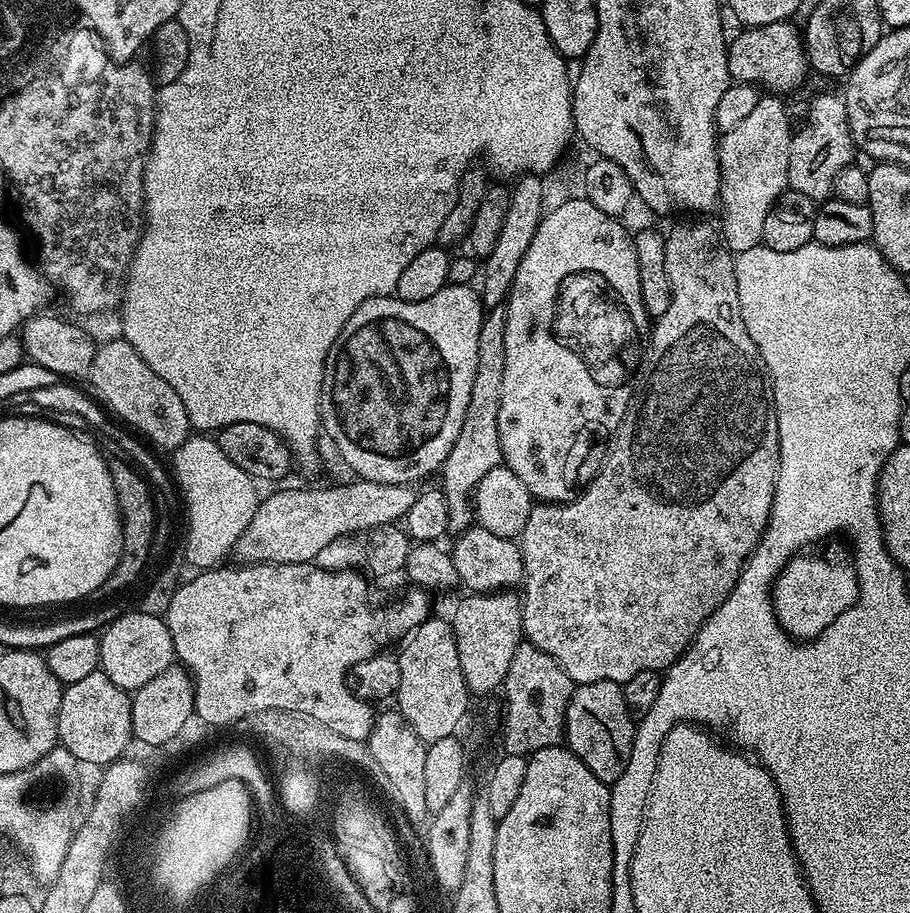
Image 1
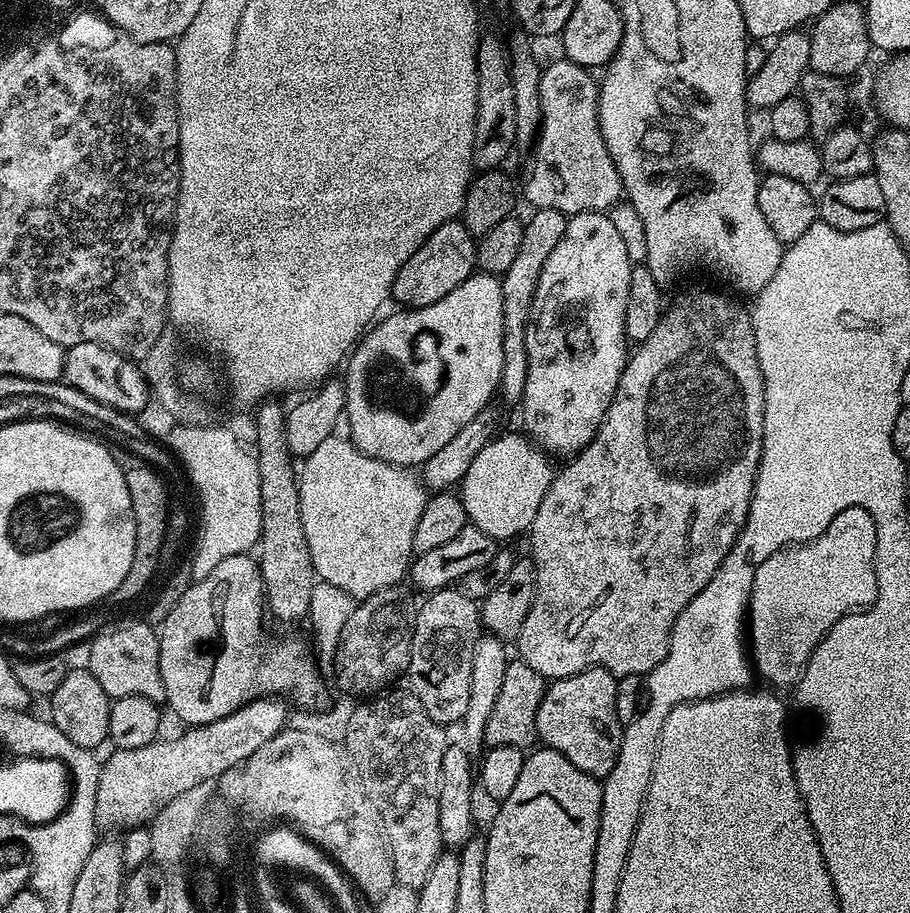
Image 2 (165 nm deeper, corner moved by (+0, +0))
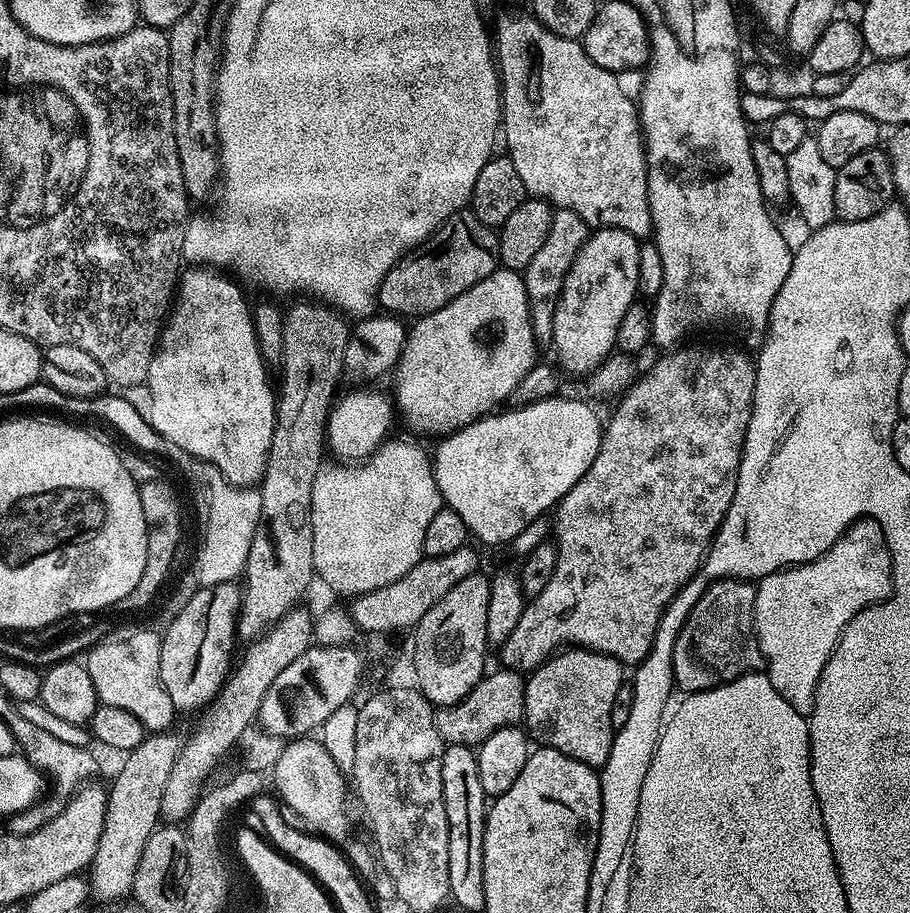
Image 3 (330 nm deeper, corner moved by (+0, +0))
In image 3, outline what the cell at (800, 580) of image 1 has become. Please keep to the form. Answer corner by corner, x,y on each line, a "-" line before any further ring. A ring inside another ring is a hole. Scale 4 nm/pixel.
867,518
857,520
844,535
837,536
833,544
827,545
819,556
760,577
754,598
756,641
763,663
768,663
766,675
774,690
778,690
778,694
782,694
782,698
798,710
798,714
805,718
812,715
818,680
822,678
822,670
826,670
826,664
830,662
830,656
834,654
850,618
879,604
881,600
887,600
891,594
892,551
888,548
882,526
878,526
876,520

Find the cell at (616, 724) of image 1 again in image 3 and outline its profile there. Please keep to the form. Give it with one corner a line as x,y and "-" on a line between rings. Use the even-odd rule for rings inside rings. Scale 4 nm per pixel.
568,646
548,657
543,664
527,673
524,681
523,727
537,745
553,748
583,764
597,770
604,767
610,758
610,746
614,729
610,722
615,694
625,683
626,672
619,660
607,656
605,652
593,652
591,648

